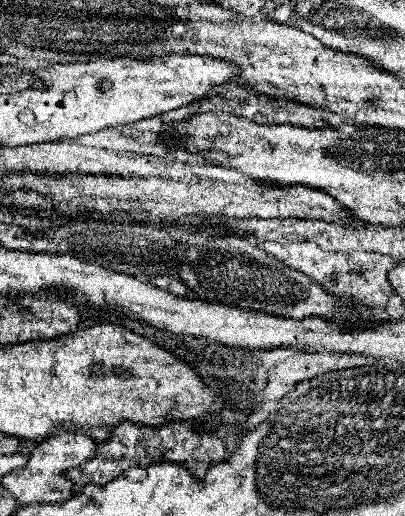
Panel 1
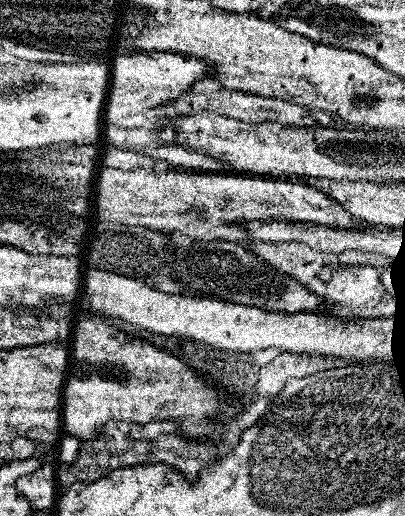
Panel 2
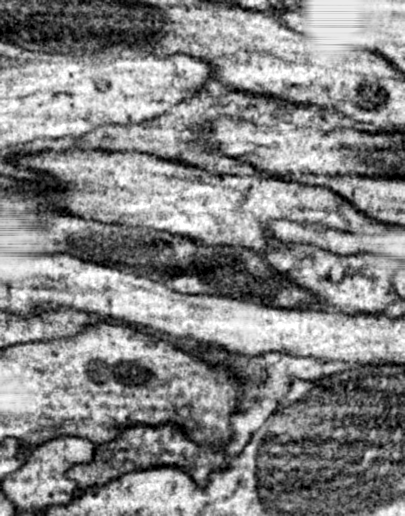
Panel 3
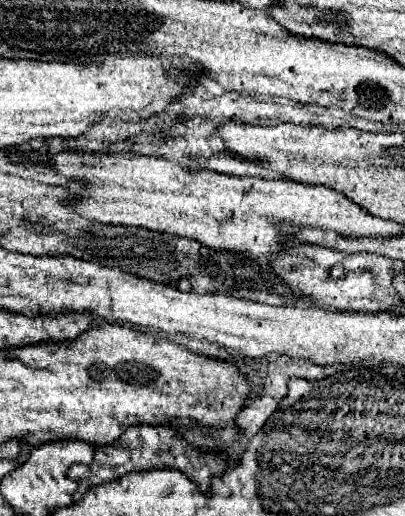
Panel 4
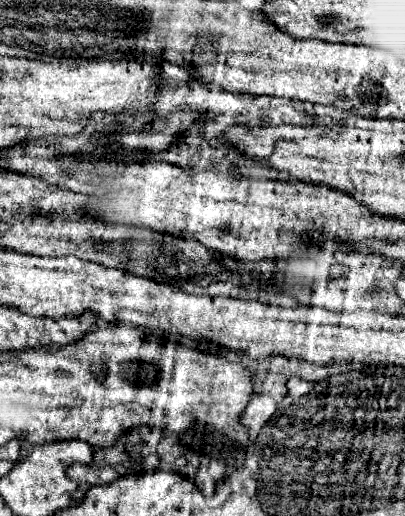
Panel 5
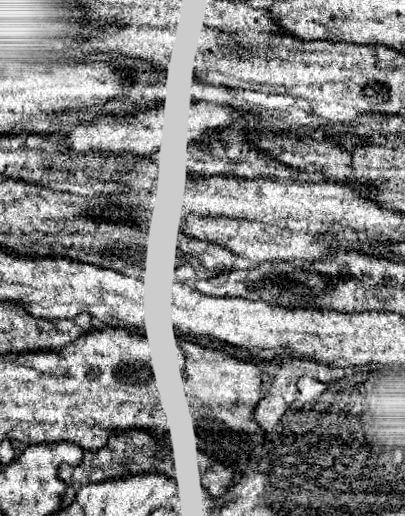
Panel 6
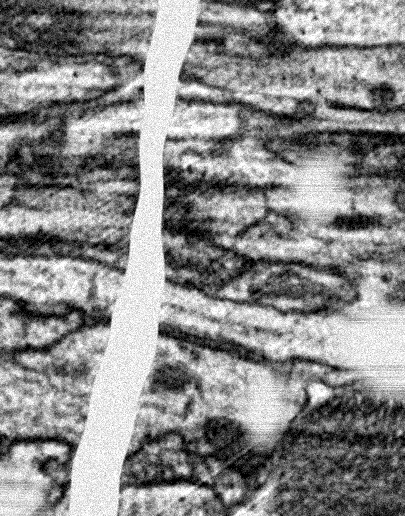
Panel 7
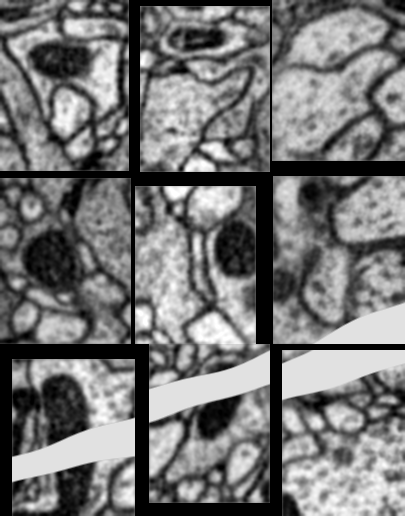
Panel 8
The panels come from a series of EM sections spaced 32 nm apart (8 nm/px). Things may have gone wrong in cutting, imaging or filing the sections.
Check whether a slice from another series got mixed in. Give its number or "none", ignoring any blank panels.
8

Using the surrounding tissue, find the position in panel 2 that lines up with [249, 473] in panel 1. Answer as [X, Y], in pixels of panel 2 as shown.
[243, 472]

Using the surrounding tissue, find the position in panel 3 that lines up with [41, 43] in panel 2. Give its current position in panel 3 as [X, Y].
[30, 42]

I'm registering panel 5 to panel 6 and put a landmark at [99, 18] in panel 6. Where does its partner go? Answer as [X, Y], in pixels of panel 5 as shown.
[112, 18]

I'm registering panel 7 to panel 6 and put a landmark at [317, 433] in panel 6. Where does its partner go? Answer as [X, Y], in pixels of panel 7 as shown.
[322, 436]

